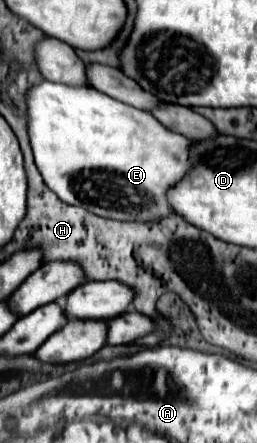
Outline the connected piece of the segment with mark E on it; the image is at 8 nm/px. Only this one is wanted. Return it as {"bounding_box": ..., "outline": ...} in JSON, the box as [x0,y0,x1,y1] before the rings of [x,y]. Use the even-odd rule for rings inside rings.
{"bounding_box":[26,81,192,223],"outline":[[[42,81],[28,91],[26,103],[30,115],[28,133],[36,167],[44,183],[64,203],[84,207],[94,215],[116,221],[154,223],[174,215],[166,195],[192,169],[192,163],[188,163],[188,147],[192,147],[190,139],[166,129],[152,113],[116,101],[94,87],[70,87]]]}

